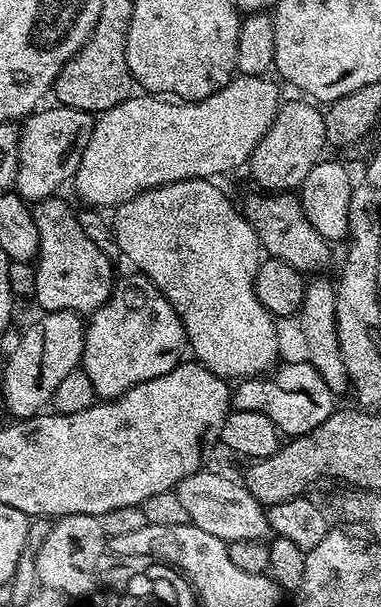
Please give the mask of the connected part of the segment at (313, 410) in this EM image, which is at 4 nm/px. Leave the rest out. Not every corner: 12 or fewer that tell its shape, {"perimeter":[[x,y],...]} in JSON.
{"perimeter":[[310,361],[236,380],[231,408],[290,439],[337,408]]}

